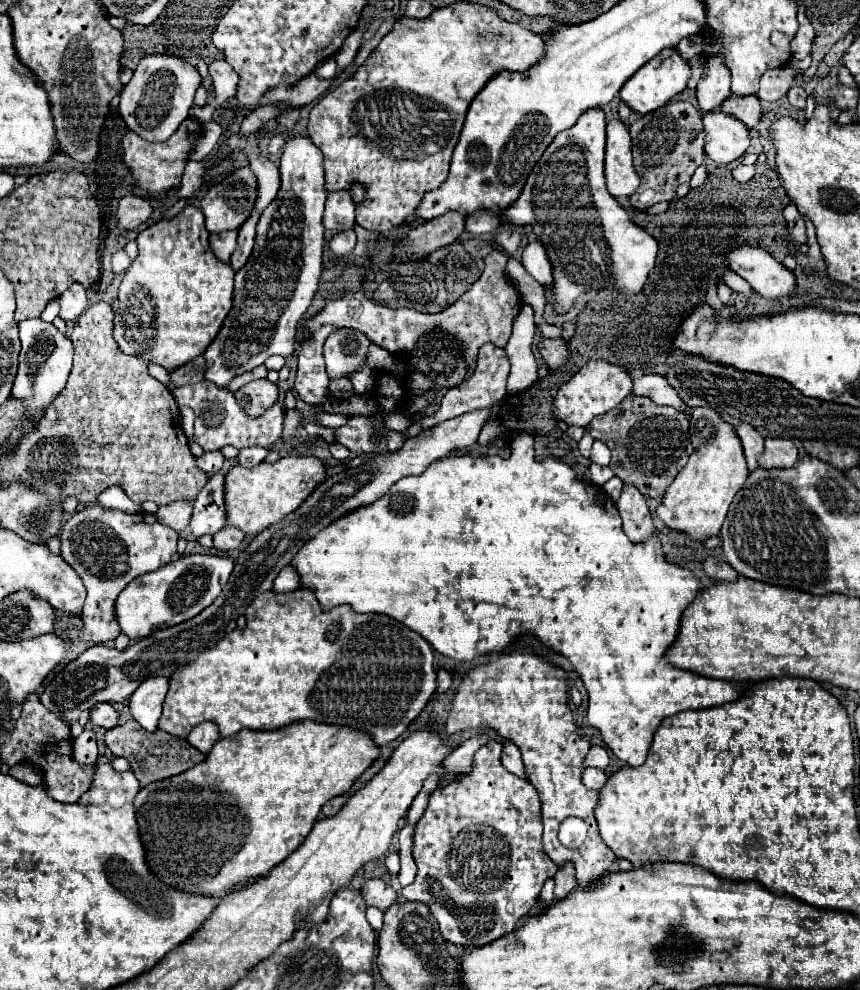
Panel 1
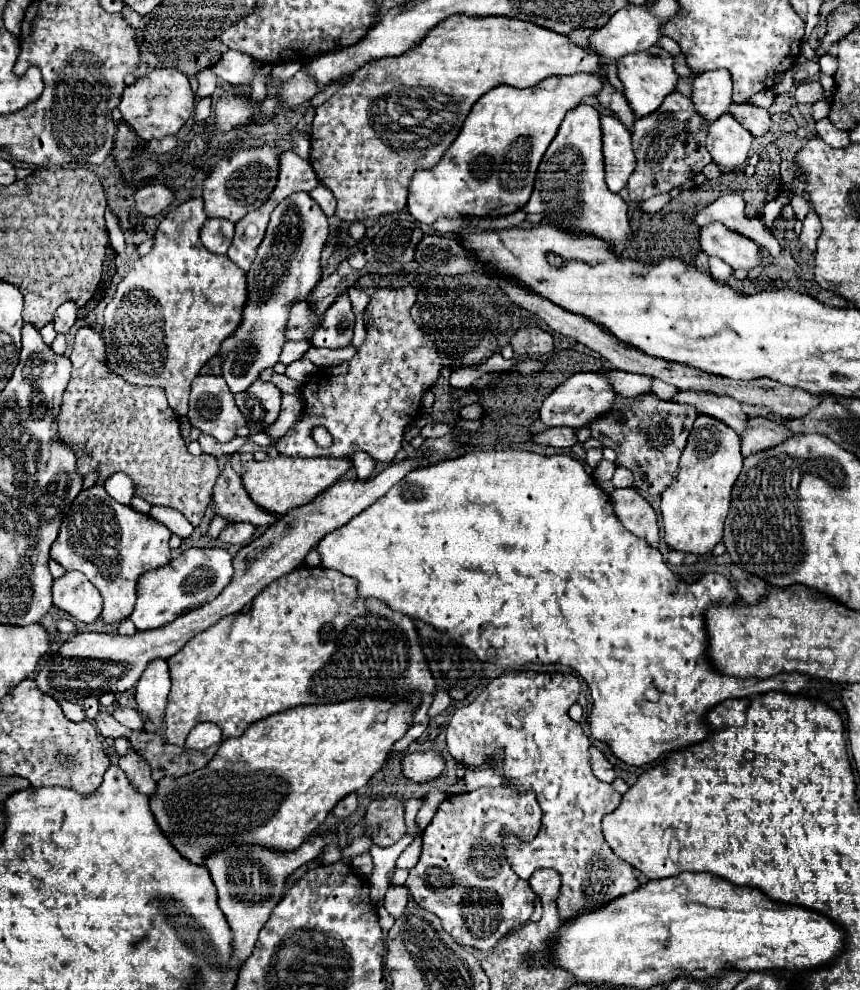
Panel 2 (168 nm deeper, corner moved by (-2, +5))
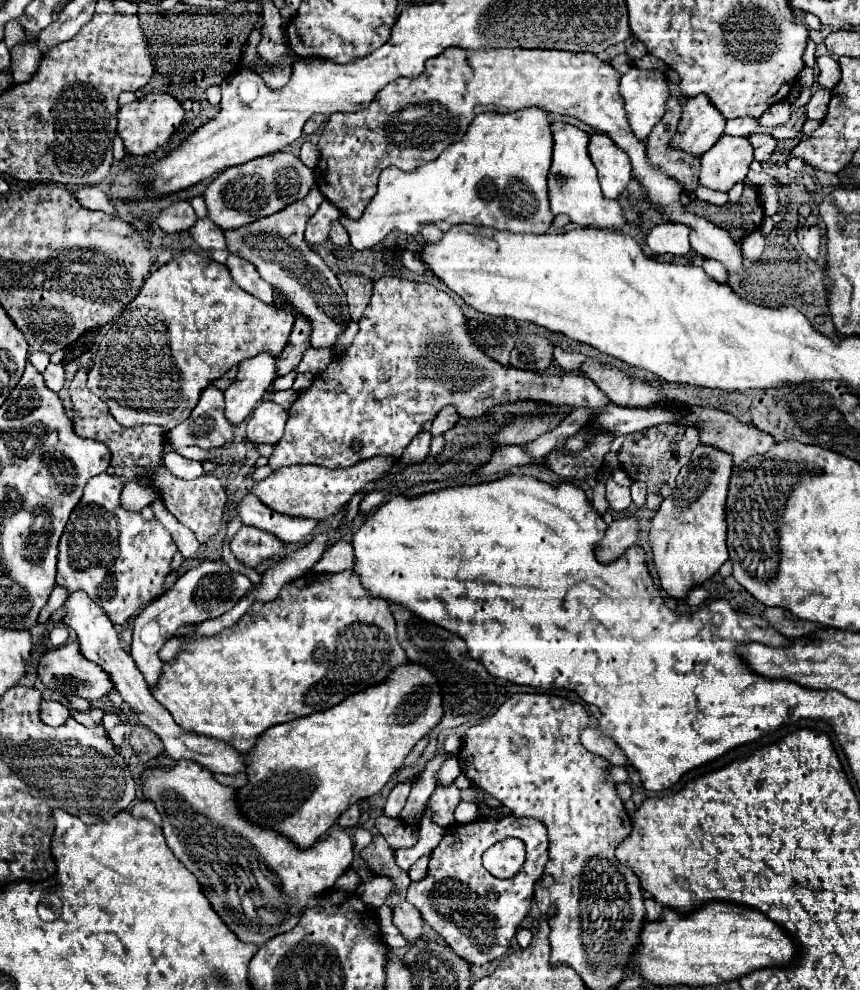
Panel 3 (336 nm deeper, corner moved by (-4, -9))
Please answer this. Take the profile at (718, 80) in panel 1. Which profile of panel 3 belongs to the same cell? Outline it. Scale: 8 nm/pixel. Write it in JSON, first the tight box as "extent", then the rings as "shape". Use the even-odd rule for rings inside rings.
{"extent":[670,94,726,156],"shape":[[[700,94],[686,100],[678,134],[670,144],[690,152],[692,156],[702,156],[724,134],[724,126],[726,120],[720,116],[720,110],[708,100],[708,96]]]}

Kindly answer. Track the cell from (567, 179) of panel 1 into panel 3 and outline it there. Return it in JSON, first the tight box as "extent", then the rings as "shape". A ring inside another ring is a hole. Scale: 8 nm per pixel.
{"extent":[548,122,626,232],"shape":[[[554,122],[552,134],[554,134],[554,156],[552,156],[552,168],[548,174],[550,212],[566,214],[570,222],[580,228],[598,228],[598,230],[612,230],[612,232],[624,230],[626,218],[620,204],[606,200],[600,192],[596,166],[592,164],[588,156],[590,134],[566,122]]]}

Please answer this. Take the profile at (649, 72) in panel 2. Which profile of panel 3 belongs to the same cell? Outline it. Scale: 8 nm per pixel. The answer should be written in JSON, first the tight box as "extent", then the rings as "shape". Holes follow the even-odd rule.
{"extent":[620,66,670,140],"shape":[[[632,66],[620,80],[628,122],[638,140],[646,140],[652,128],[666,112],[670,98],[668,80],[658,70],[642,70]]]}

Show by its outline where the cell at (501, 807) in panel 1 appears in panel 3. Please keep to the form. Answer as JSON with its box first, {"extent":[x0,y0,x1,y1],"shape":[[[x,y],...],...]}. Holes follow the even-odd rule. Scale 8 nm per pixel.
{"extent":[406,816,548,966],"shape":[[[504,816],[500,820],[478,818],[468,824],[456,822],[444,830],[440,844],[430,854],[428,874],[408,886],[406,900],[418,908],[422,920],[430,924],[460,958],[480,966],[508,952],[520,924],[530,912],[534,884],[542,876],[546,860],[548,836],[540,820]],[[508,836],[524,840],[528,860],[514,878],[502,880],[482,866],[480,856],[488,846]]]}

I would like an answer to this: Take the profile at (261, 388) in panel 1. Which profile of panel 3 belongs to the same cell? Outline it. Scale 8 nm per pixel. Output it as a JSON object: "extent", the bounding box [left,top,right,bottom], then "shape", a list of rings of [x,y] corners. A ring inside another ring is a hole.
{"extent":[246,400,288,444],"shape":[[[264,400],[246,420],[246,438],[252,444],[276,444],[284,434],[286,420],[288,412],[282,406]]]}

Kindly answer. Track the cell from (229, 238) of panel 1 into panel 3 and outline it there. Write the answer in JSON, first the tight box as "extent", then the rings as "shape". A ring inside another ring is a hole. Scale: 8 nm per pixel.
{"extent":[190,218,228,264],"shape":[[[204,218],[204,220],[198,220],[192,228],[190,228],[190,234],[194,238],[194,242],[206,250],[210,254],[212,260],[224,264],[224,260],[228,258],[228,246],[224,244],[224,230],[220,230],[216,224],[212,224],[212,220]]]}

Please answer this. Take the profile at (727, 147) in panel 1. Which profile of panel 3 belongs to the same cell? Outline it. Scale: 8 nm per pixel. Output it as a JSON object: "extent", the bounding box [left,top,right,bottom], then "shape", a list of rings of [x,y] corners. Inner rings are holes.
{"extent":[700,136,752,192],"shape":[[[722,136],[706,154],[702,154],[702,170],[700,184],[712,190],[728,192],[736,182],[742,182],[748,174],[748,166],[752,162],[752,146],[746,138],[738,136]]]}

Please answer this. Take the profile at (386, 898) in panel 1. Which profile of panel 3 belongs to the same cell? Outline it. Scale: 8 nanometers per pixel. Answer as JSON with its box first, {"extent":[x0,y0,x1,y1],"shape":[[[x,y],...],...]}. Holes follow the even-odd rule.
{"extent":[392,902,422,940],"shape":[[[402,902],[398,906],[392,908],[392,920],[394,926],[400,930],[400,934],[406,940],[416,940],[422,936],[422,916],[420,912],[410,904],[410,902]]]}

